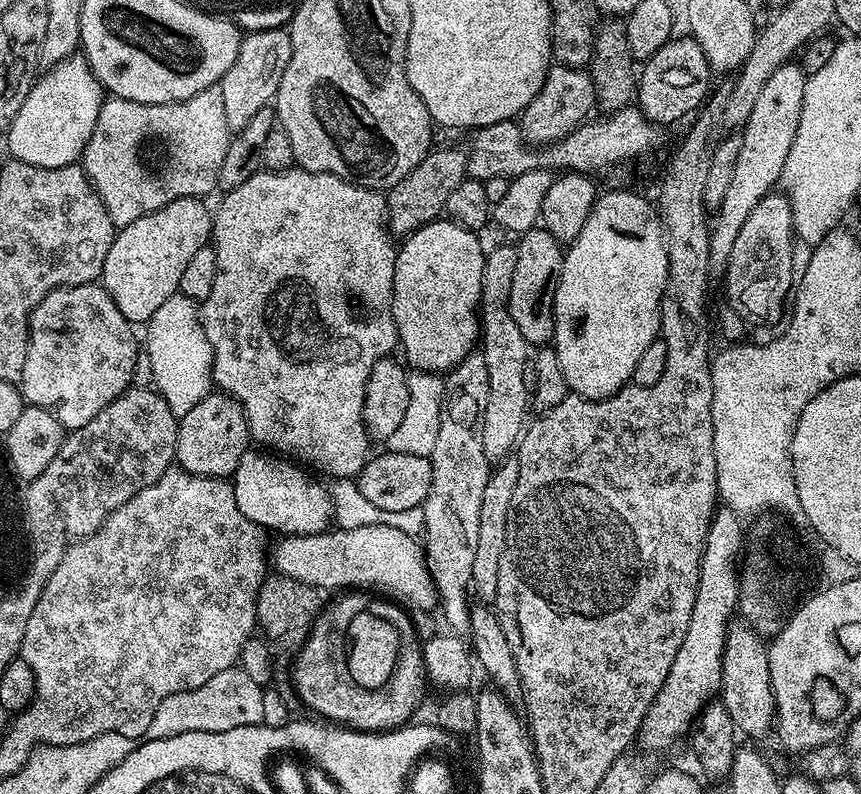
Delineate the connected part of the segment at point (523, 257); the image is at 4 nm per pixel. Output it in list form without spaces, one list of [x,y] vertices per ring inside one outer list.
[[[542,226],[530,228],[527,232],[519,233],[517,240],[520,241],[515,241],[514,247],[518,254],[518,266],[514,269],[514,279],[510,281],[510,306],[508,307],[510,310],[510,318],[514,318],[515,324],[518,325],[518,330],[522,333],[522,338],[526,338],[526,342],[529,346],[544,346],[556,335],[556,323],[554,322],[554,294],[556,293],[556,287],[558,286],[560,275],[562,274],[562,262],[564,261],[565,249],[562,247],[560,241],[554,238],[554,234],[550,234]]]

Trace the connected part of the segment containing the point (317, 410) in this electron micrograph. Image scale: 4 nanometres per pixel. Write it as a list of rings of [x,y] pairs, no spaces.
[[[293,166],[284,172],[258,171],[246,178],[242,186],[223,193],[222,199],[224,201],[214,208],[210,237],[211,247],[216,249],[214,290],[210,290],[210,298],[199,305],[202,330],[206,334],[206,342],[210,342],[212,347],[212,383],[225,396],[234,397],[244,408],[249,437],[255,443],[256,440],[260,443],[257,445],[267,446],[273,453],[283,454],[307,466],[313,473],[325,472],[328,478],[352,480],[359,477],[370,459],[370,441],[362,422],[366,378],[376,360],[385,354],[395,353],[398,348],[392,313],[394,266],[398,248],[386,227],[388,202],[385,193],[353,184],[334,174],[307,172],[305,168]]]

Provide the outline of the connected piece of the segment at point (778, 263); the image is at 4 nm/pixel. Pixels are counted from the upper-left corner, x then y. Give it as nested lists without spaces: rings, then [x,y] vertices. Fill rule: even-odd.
[[[783,194],[764,196],[762,202],[754,206],[750,218],[746,218],[746,226],[742,226],[738,239],[734,241],[726,273],[727,307],[733,308],[745,324],[771,324],[781,319],[780,311],[786,308],[786,301],[794,288],[794,269],[790,262],[793,243],[791,208],[787,197]]]

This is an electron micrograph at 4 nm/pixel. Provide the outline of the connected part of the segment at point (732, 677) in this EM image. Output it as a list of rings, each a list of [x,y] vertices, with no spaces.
[[[747,622],[733,623],[726,634],[726,646],[722,654],[722,682],[718,696],[726,706],[726,714],[730,714],[737,733],[764,736],[773,731],[776,695],[770,682],[768,644],[765,637]]]

